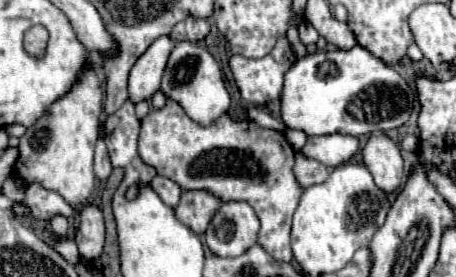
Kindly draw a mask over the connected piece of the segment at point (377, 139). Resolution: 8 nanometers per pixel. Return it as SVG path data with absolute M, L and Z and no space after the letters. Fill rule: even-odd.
M371 135L365 149L363 161L375 179L375 185L385 193L393 193L403 183L403 159L399 145L385 135Z

